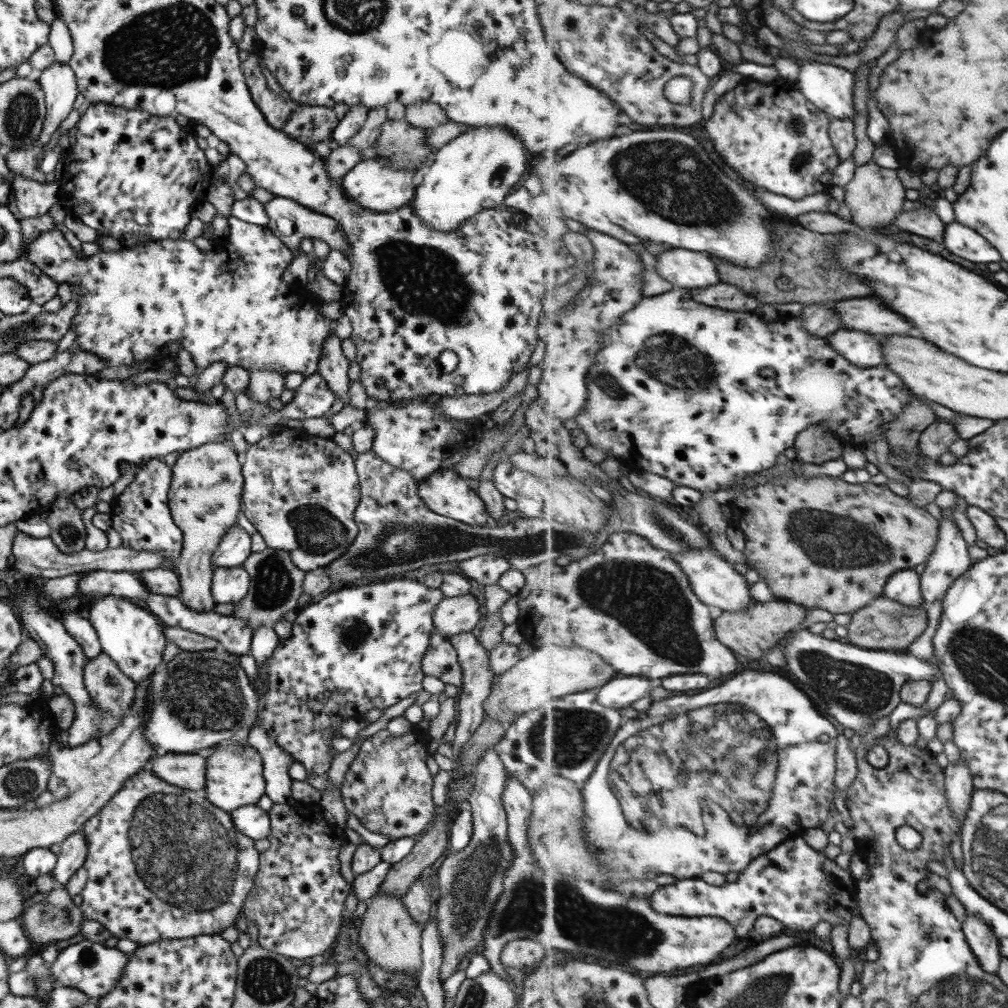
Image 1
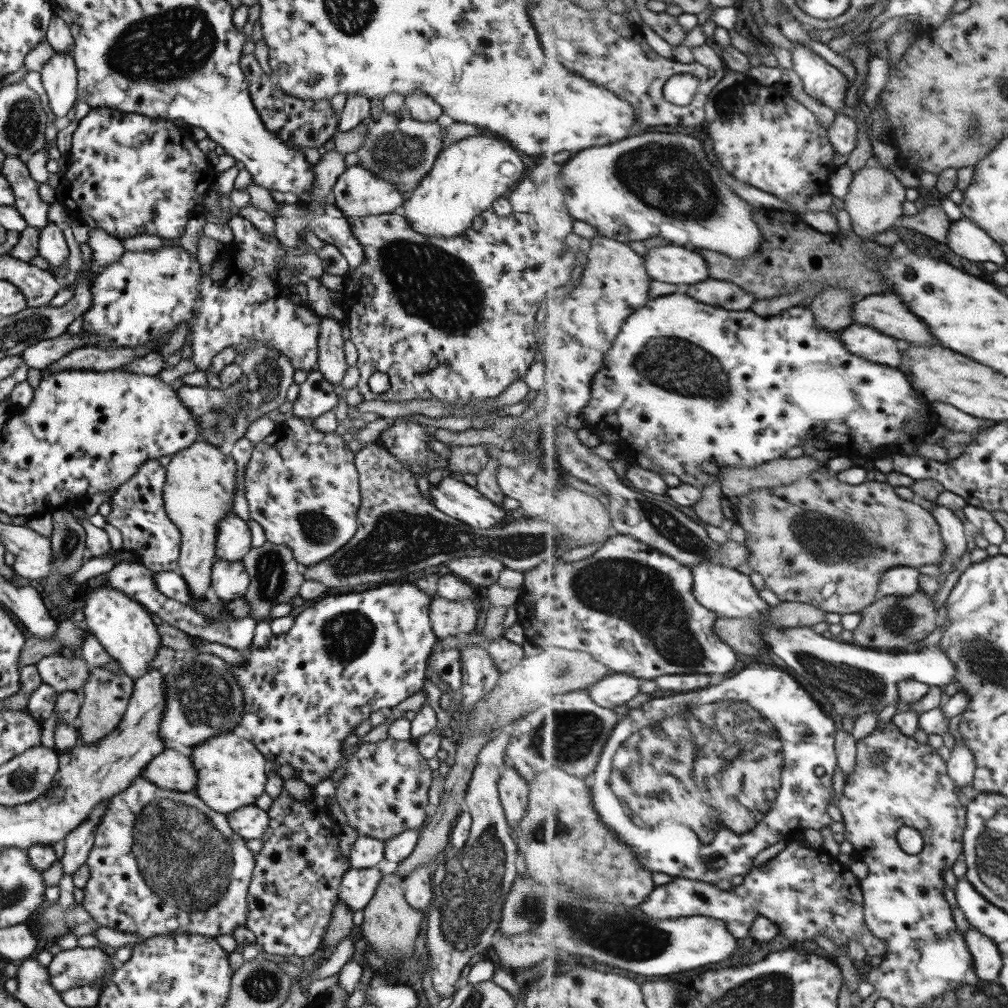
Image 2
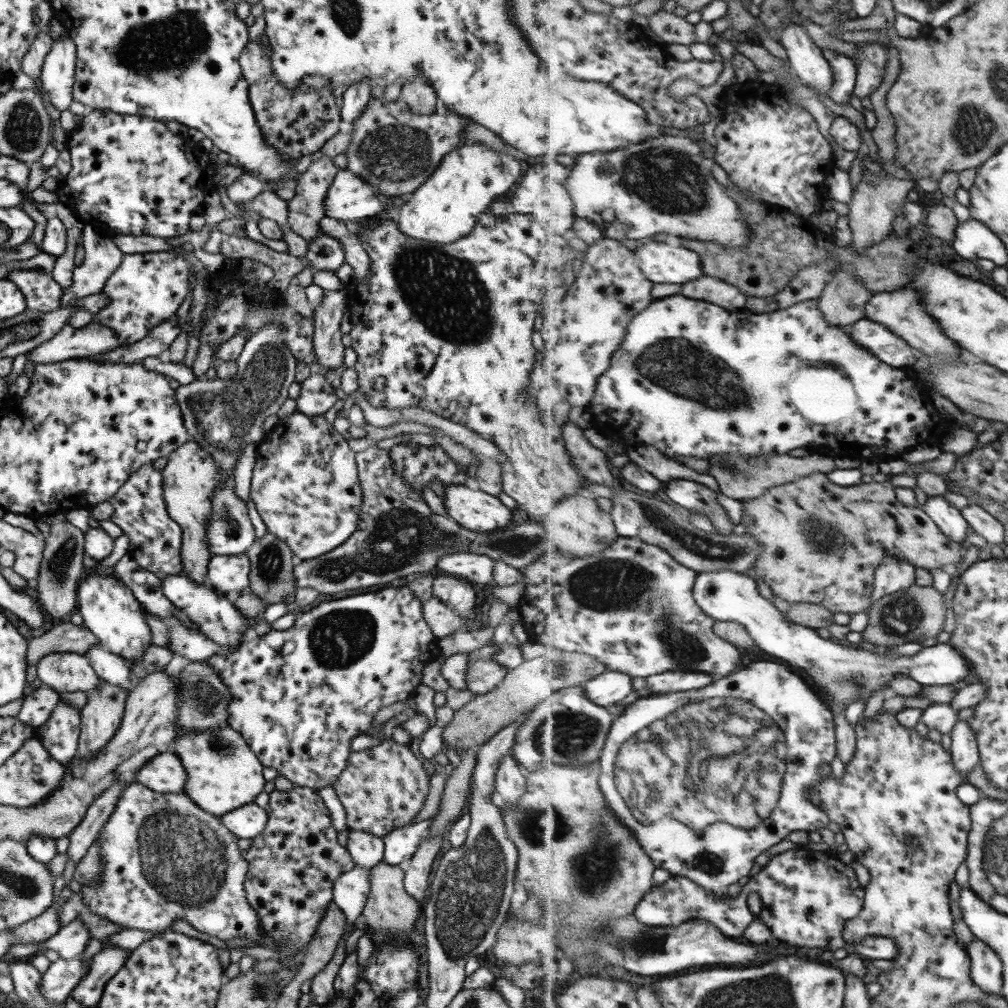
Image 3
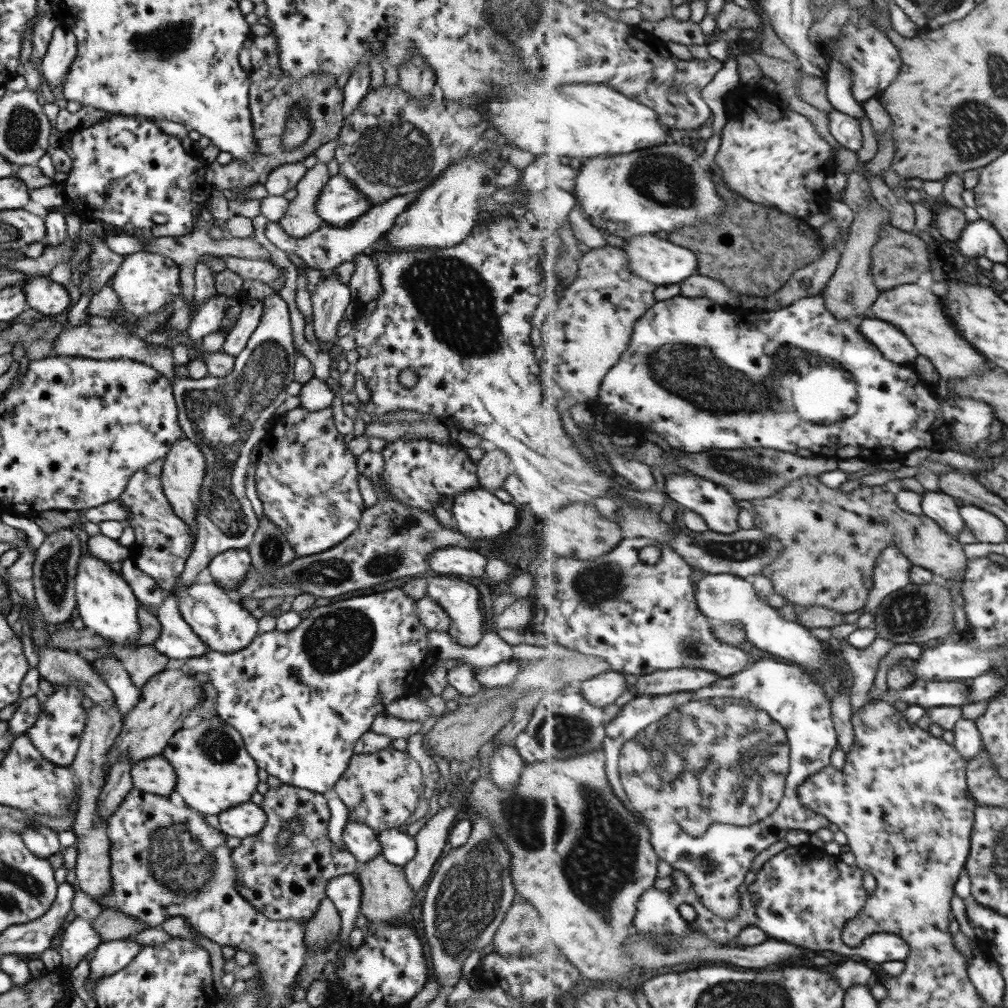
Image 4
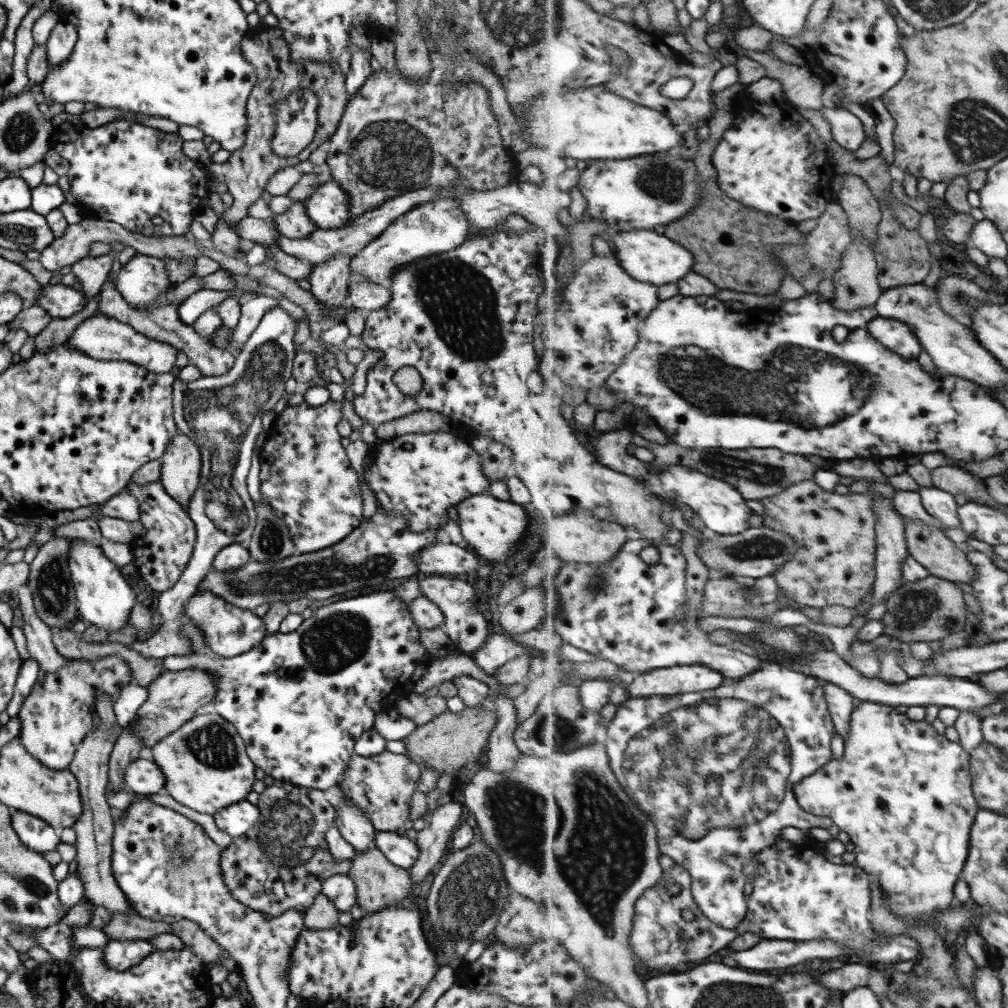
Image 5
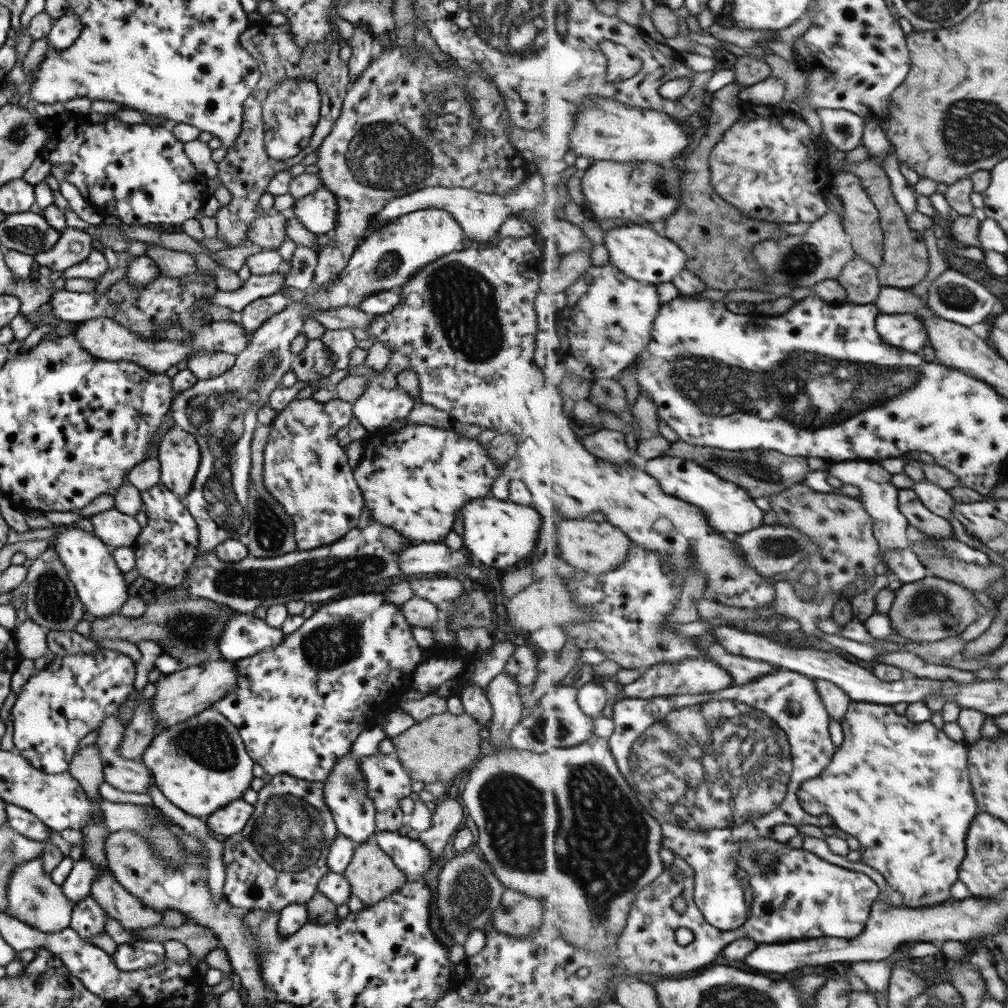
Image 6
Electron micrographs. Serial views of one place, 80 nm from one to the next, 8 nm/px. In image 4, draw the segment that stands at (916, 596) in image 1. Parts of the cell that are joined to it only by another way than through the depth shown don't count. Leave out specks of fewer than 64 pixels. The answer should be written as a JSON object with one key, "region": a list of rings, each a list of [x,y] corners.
{"region":[[[898,544],[884,548],[876,562],[873,572],[873,588],[867,596],[865,608],[845,614],[845,623],[856,623],[861,615],[877,610],[883,604],[884,598],[912,583],[910,570],[913,566],[908,556]]]}

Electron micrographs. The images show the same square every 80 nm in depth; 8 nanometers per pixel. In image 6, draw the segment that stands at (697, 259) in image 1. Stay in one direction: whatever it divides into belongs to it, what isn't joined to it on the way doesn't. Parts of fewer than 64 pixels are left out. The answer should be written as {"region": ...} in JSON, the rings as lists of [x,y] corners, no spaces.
{"region":[[[631,225],[614,227],[604,231],[604,245],[608,248],[611,262],[627,276],[642,283],[658,285],[672,282],[688,266],[688,254],[684,249],[666,235],[659,236],[652,226]]]}

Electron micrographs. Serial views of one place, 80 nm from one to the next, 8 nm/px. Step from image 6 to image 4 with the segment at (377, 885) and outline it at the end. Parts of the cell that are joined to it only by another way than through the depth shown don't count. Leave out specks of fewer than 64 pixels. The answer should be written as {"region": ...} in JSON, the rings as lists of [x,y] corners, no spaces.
{"region":[[[382,855],[373,857],[371,860],[357,863],[354,870],[357,875],[357,883],[361,885],[360,913],[369,922],[393,921],[407,914],[413,903],[414,893],[409,884],[405,882],[404,868],[397,867],[387,862]]]}

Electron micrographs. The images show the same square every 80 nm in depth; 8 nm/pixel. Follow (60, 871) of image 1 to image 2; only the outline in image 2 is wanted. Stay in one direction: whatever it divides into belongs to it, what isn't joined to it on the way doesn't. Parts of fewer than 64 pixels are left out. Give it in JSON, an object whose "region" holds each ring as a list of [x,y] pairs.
{"region":[[[102,800],[91,809],[91,814],[87,820],[81,822],[79,826],[73,828],[72,832],[69,832],[63,840],[65,844],[65,850],[60,857],[62,876],[72,875],[75,873],[79,866],[82,866],[89,855],[93,843],[93,831],[95,827],[99,825],[103,813],[105,813],[105,807],[109,800]]]}

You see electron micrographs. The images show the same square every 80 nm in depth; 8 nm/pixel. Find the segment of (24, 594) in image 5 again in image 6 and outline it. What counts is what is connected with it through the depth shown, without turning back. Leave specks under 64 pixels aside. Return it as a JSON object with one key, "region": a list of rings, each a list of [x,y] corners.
{"region":[[[26,616],[25,621],[13,628],[17,652],[22,658],[35,660],[47,652],[47,631],[38,624],[31,622]]]}

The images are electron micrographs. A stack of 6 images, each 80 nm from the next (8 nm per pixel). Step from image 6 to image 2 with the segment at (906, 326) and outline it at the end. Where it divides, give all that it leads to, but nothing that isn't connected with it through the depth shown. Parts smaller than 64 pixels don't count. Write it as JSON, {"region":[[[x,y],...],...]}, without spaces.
{"region":[[[853,324],[843,330],[839,338],[855,356],[895,369],[901,367],[903,351],[908,348],[907,342],[901,342],[893,336],[879,332],[877,328],[863,324]]]}

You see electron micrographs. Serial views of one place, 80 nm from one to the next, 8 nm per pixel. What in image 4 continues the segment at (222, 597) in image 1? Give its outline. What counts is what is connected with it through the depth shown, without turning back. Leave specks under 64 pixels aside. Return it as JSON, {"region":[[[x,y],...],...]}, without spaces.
{"region":[[[229,549],[216,554],[207,567],[217,586],[228,591],[239,585],[250,568],[250,556],[246,549]]]}

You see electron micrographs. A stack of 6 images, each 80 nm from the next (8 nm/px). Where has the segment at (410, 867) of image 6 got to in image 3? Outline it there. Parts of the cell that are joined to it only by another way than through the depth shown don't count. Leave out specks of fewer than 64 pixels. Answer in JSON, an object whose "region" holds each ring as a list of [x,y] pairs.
{"region":[[[425,820],[407,827],[399,827],[381,837],[384,845],[382,861],[392,866],[404,865],[417,850],[420,840],[431,824]]]}

